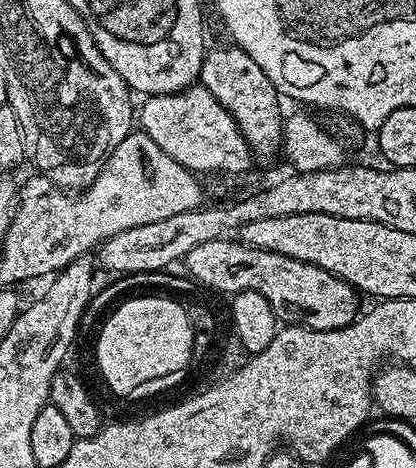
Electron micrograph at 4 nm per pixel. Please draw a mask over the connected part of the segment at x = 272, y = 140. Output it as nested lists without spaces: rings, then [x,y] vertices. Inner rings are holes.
[[[236,46],[228,47],[210,47],[206,51],[199,77],[200,87],[208,90],[231,114],[247,142],[252,159],[273,160],[282,151],[285,139],[283,111],[281,112],[282,97],[271,78],[267,78],[267,74],[259,70],[251,54]]]

